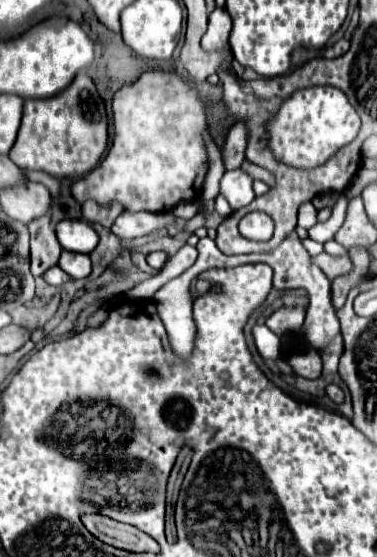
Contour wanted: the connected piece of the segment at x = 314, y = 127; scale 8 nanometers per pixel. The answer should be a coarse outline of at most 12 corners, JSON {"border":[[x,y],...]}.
{"border":[[334,86],[302,88],[266,122],[268,148],[318,168],[360,132]]}

